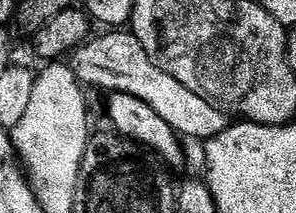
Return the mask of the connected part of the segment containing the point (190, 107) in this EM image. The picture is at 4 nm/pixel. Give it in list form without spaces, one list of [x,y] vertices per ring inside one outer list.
[[[115,28],[103,32],[100,38],[93,38],[84,41],[69,58],[71,71],[84,87],[100,86],[106,92],[128,94],[137,96],[137,100],[145,100],[145,104],[149,104],[149,108],[153,108],[153,112],[157,112],[157,116],[161,116],[161,120],[165,120],[165,124],[172,126],[176,134],[184,139],[216,138],[227,130],[228,115],[209,104],[209,100],[201,100],[201,96],[189,92],[189,88],[185,88],[185,84],[180,84],[178,80],[173,80],[173,76],[161,72],[161,68],[157,68],[157,64],[149,60],[135,34]]]

